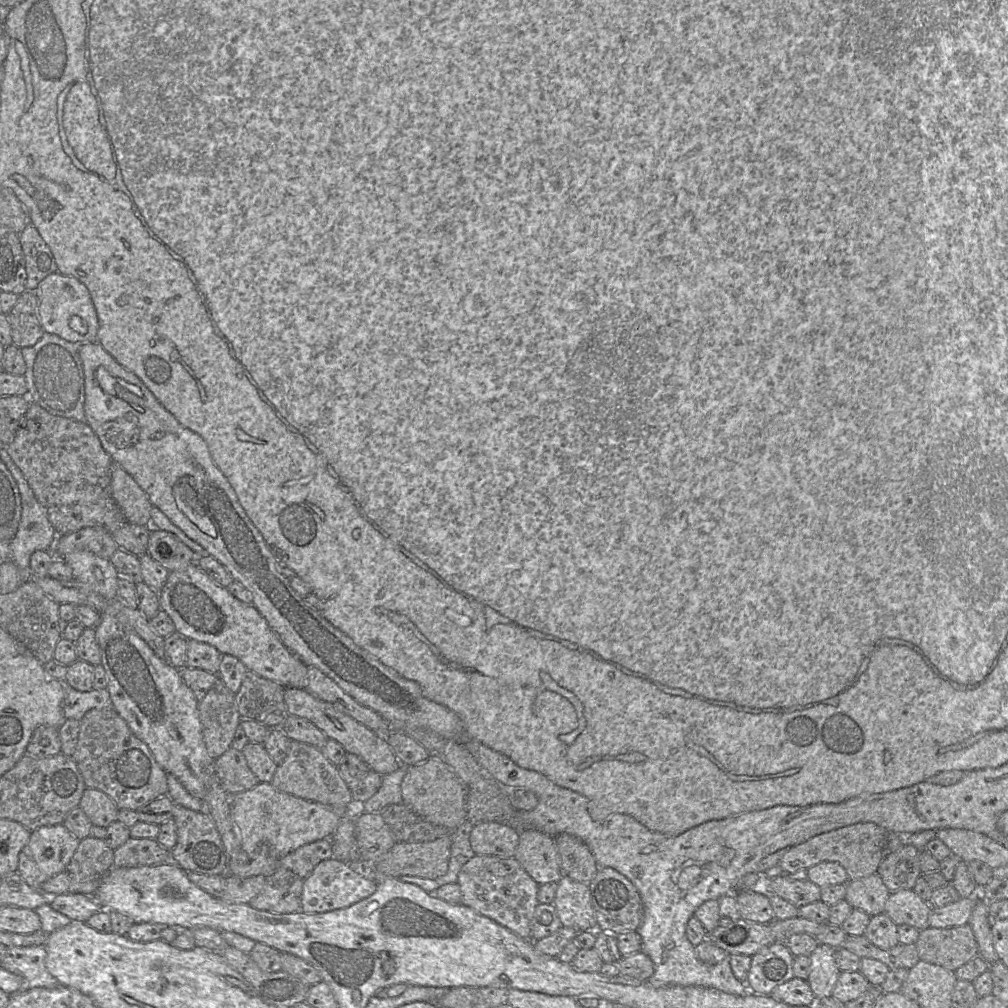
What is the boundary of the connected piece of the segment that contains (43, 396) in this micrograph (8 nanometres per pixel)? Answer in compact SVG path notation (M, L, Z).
M44 333L35 345L22 348L21 352L26 364L24 378L30 402L53 416L86 422L85 378L79 344Z

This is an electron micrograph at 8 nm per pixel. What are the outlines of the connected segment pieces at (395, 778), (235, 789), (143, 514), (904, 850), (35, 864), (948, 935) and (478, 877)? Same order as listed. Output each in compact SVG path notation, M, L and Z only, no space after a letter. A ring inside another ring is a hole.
M401 764L394 772L382 776L382 784L374 796L360 807L361 812L379 813L391 804L403 803L401 784L409 766Z
M232 747L215 759L214 772L218 782L230 796L249 790L259 783L242 751Z
M116 463L112 464L111 470L111 494L129 524L151 525L151 509L154 506L151 504L148 495L132 476Z
M905 841L895 851L887 851L877 872L890 892L913 889L922 875L920 850Z
M63 824L39 827L31 832L28 843L19 854L17 872L30 887L40 890L44 882L66 870L78 844L79 839Z
M969 923L920 930L916 947L920 960L952 971L979 955L978 944Z
M475 855L466 862L456 882L461 891L461 904L470 907L523 939L531 939L530 927L538 902L538 884L515 859Z

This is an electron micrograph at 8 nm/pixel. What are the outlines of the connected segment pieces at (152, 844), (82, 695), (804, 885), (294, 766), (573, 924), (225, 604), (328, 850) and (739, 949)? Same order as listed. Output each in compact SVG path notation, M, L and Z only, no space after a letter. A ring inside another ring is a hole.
M130 838L114 850L114 867L155 866L170 861L170 851L163 848L156 839Z
M66 685L63 702L63 712L66 719L81 720L89 710L105 707L113 707L106 688L78 691Z
M781 874L768 879L762 887L768 894L775 894L796 908L820 900L820 887L806 877L800 880L792 880L787 875Z
M292 740L285 760L278 765L272 785L279 791L299 798L328 805L338 811L348 811L354 805L350 788L322 749L307 743Z
M562 876L553 903L563 927L573 928L579 933L596 931L589 885Z
M196 563L182 570L171 571L159 592L160 609L172 619L176 633L188 640L196 640L214 646L222 655L238 658L247 670L272 680L284 687L305 689L307 686L308 666L290 651L267 620L254 605L246 604L235 598L227 588L216 584Z
M324 838L292 851L279 861L279 867L305 879L323 860L333 857L331 838Z
M742 918L737 921L720 920L712 932L706 933L706 940L727 955L750 957L775 943L769 924L759 924Z

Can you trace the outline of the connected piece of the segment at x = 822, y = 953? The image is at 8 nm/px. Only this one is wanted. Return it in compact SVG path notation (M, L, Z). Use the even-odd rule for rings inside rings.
M818 944L809 956L810 971L807 983L816 1001L831 996L841 972L835 962L835 950Z

